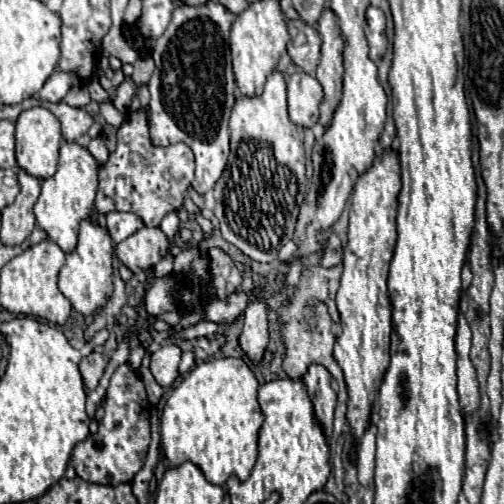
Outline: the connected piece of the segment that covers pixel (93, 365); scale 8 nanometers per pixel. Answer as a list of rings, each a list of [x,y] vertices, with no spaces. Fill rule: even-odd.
[[[92,351],[90,355],[86,355],[82,361],[80,361],[80,373],[82,373],[82,379],[84,379],[84,385],[88,389],[94,389],[106,369],[108,361],[102,353],[96,353]]]

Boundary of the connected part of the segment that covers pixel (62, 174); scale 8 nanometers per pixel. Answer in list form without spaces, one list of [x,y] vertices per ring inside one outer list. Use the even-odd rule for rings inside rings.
[[[64,141],[60,147],[58,169],[52,177],[42,179],[42,191],[34,205],[36,225],[42,227],[48,237],[62,247],[62,251],[72,251],[78,239],[78,225],[86,219],[94,207],[94,195],[98,189],[98,163],[88,151],[88,147],[76,141]]]

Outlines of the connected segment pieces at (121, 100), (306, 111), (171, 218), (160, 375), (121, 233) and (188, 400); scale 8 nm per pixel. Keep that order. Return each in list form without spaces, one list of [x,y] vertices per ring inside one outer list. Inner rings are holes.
[[[124,79],[124,83],[120,85],[120,89],[118,89],[118,93],[116,93],[116,97],[114,97],[114,107],[122,113],[122,115],[126,115],[128,113],[128,109],[130,109],[130,101],[132,101],[132,95],[134,95],[134,83],[132,83],[132,79]]]
[[[298,71],[288,77],[288,113],[298,127],[314,127],[318,105],[322,101],[322,85],[316,77]]]
[[[172,211],[172,213],[168,213],[164,219],[162,219],[162,223],[160,223],[160,229],[166,233],[166,237],[170,239],[170,243],[172,243],[172,239],[174,239],[174,235],[178,233],[178,225],[180,225],[180,219],[178,219],[178,215]]]
[[[164,345],[152,353],[150,371],[160,387],[168,389],[170,385],[174,385],[174,381],[178,377],[180,357],[182,357],[182,351],[178,345]]]
[[[116,211],[116,213],[106,215],[106,227],[108,227],[108,231],[110,231],[112,241],[114,241],[114,243],[120,243],[120,241],[124,241],[126,237],[134,235],[138,229],[142,229],[144,223],[142,223],[142,219],[138,219],[138,215],[134,215],[134,213],[120,213],[120,211]]]
[[[240,357],[210,359],[196,365],[168,397],[160,417],[162,451],[172,467],[192,461],[214,485],[224,485],[232,473],[236,473],[240,481],[246,481],[258,459],[258,433],[262,423],[264,415],[258,403],[258,381],[246,361]]]

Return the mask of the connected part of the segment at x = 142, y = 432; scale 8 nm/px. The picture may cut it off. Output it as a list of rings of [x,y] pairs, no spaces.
[[[128,363],[120,365],[114,371],[110,379],[110,387],[106,391],[104,419],[98,427],[98,433],[88,437],[84,443],[76,445],[72,451],[72,465],[76,469],[76,475],[88,483],[98,483],[98,485],[130,483],[146,461],[146,453],[150,445],[148,411],[150,411],[150,401],[140,373],[130,369]]]

